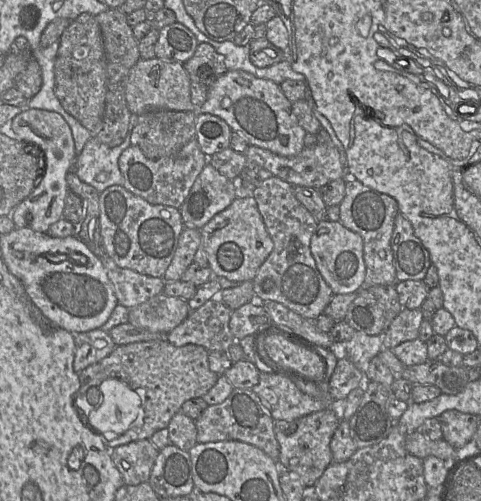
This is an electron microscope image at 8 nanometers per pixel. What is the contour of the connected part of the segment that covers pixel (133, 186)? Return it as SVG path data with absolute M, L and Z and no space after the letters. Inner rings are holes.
M195 138L186 143L176 154L158 160L148 159L139 147L130 145L120 155L119 169L123 175L123 187L150 204L179 209L188 196L196 178L208 163Z

